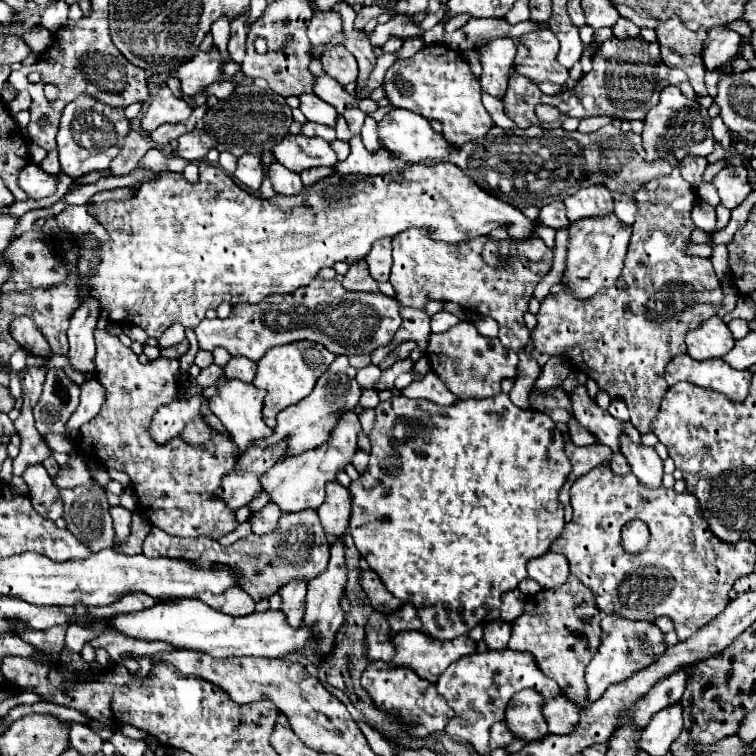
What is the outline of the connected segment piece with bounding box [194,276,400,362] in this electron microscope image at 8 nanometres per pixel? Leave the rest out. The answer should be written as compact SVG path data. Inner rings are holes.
M316 276L310 284L290 294L266 296L260 304L236 304L226 320L202 320L194 332L200 350L224 348L230 356L244 356L258 362L268 348L310 340L324 344L332 354L352 356L370 354L378 346L388 346L394 338L394 322L400 322L398 302L382 292L348 292L338 280L322 280Z

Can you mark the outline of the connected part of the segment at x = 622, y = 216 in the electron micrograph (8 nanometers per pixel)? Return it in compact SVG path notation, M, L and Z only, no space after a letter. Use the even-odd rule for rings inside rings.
M614 194L614 214L618 216L618 220L622 222L624 228L634 224L636 218L636 202L632 196L624 196L624 194Z

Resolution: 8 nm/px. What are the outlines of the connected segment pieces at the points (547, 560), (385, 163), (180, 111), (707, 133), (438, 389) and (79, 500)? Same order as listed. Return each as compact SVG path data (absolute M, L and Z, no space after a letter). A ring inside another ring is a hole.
M546 552L528 564L528 576L534 578L542 588L556 588L568 580L568 560L562 554Z
M354 136L350 140L350 156L344 162L336 164L336 172L342 176L346 174L358 174L358 176L384 176L384 174L394 174L394 172L402 172L404 168L408 168L410 164L406 164L404 160L398 160L398 156L394 156L392 152L388 152L386 148L380 148L376 154L370 154L360 136Z
M160 88L156 92L154 100L150 102L146 114L142 116L140 124L142 124L144 132L152 132L160 124L182 122L190 114L192 114L192 108L182 98L176 98L168 88Z
M668 86L660 94L660 102L648 110L644 118L642 130L642 146L646 150L646 162L658 160L662 154L670 152L676 160L682 160L688 154L694 156L708 156L714 150L714 136L710 128L708 110L702 108L698 102L684 98L678 86Z
M428 372L420 382L412 382L410 386L406 386L402 390L402 396L406 398L426 398L432 400L440 406L450 406L456 404L456 396L442 384L442 380L438 380L438 376L434 372Z
M90 482L86 486L78 486L72 490L62 490L62 500L64 500L64 520L66 528L82 540L92 552L100 552L104 548L114 546L114 528L112 528L112 518L110 518L110 504L106 490L98 482Z

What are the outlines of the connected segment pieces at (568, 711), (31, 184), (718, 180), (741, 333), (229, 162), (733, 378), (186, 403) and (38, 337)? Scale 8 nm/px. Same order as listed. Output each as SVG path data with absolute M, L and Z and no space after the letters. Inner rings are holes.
M556 696L556 698L544 700L542 716L546 716L546 724L548 724L548 732L550 734L572 732L576 722L578 722L578 710L564 696Z
M28 164L18 176L18 186L26 192L30 200L52 196L56 190L56 184L58 184L58 176L46 174L38 164Z
M732 164L722 168L712 178L712 184L716 186L716 192L720 196L720 204L726 206L728 210L740 206L752 190L752 186L748 182L748 170L742 166L732 166Z
M732 320L732 322L728 324L728 328L730 328L730 332L732 332L732 336L734 336L736 340L738 340L738 338L744 338L744 336L750 332L746 320Z
M220 152L220 168L224 170L224 172L228 172L230 176L234 174L234 170L236 170L236 156L234 154L230 154L230 152Z
M688 354L674 356L674 360L670 360L670 364L666 366L664 376L668 386L686 380L696 386L722 392L734 402L742 402L748 396L748 388L752 380L752 374L748 370L734 370L720 358L696 362Z
M192 396L188 400L174 400L170 404L164 404L162 408L158 408L154 420L150 422L150 434L160 444L166 444L166 440L172 440L182 432L186 422L202 416L200 414L202 402L204 402L202 396Z
M20 316L20 318L12 320L10 322L10 334L26 352L30 352L34 356L40 356L40 358L50 356L50 346L44 340L44 336L40 334L40 330L34 326L32 318Z

